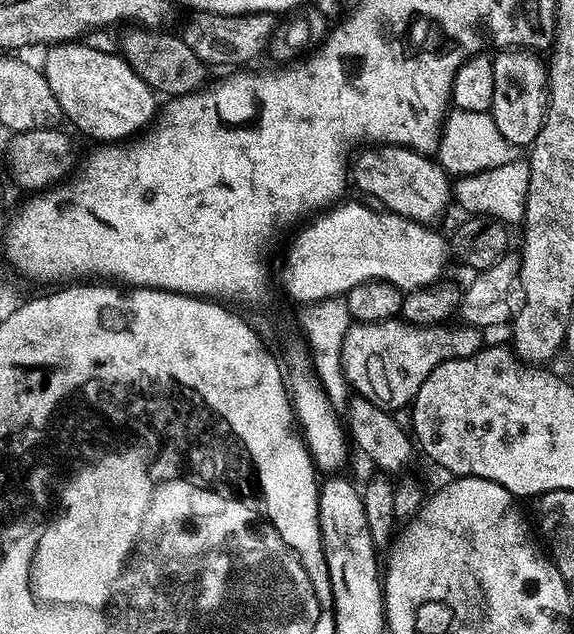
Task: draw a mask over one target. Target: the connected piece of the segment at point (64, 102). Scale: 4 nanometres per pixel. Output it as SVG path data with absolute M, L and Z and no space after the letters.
M82 43L51 45L45 50L46 62L40 65L46 75L52 95L62 108L62 116L78 129L83 129L98 143L113 143L129 139L156 116L156 94L132 71L127 60L117 52L105 53L102 49L89 49Z

